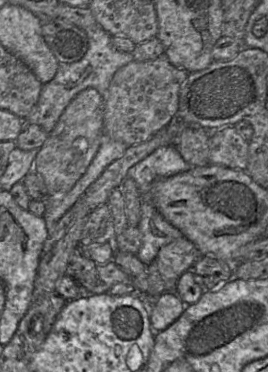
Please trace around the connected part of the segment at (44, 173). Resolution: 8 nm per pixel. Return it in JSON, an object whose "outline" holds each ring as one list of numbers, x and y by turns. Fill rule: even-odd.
{"outline":[[83,88,77,91,69,100,58,120,50,131,46,132,43,143,34,150,33,171,41,178,46,188,46,196,57,192,69,191,94,158,101,134,101,98,93,88]]}

